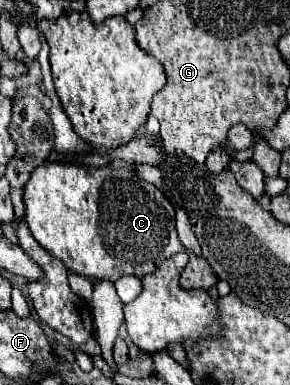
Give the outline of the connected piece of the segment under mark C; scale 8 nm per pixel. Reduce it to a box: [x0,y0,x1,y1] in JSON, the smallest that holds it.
[25,163,183,281]

